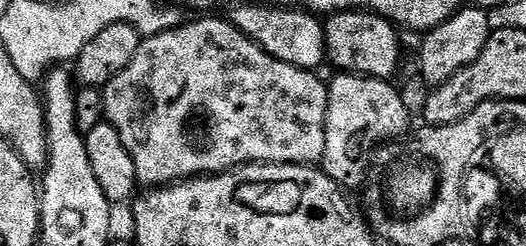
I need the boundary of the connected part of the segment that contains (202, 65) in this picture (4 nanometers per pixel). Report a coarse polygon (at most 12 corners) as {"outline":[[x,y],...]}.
{"outline":[[228,18],[103,88],[142,188],[320,164],[329,88]]}

